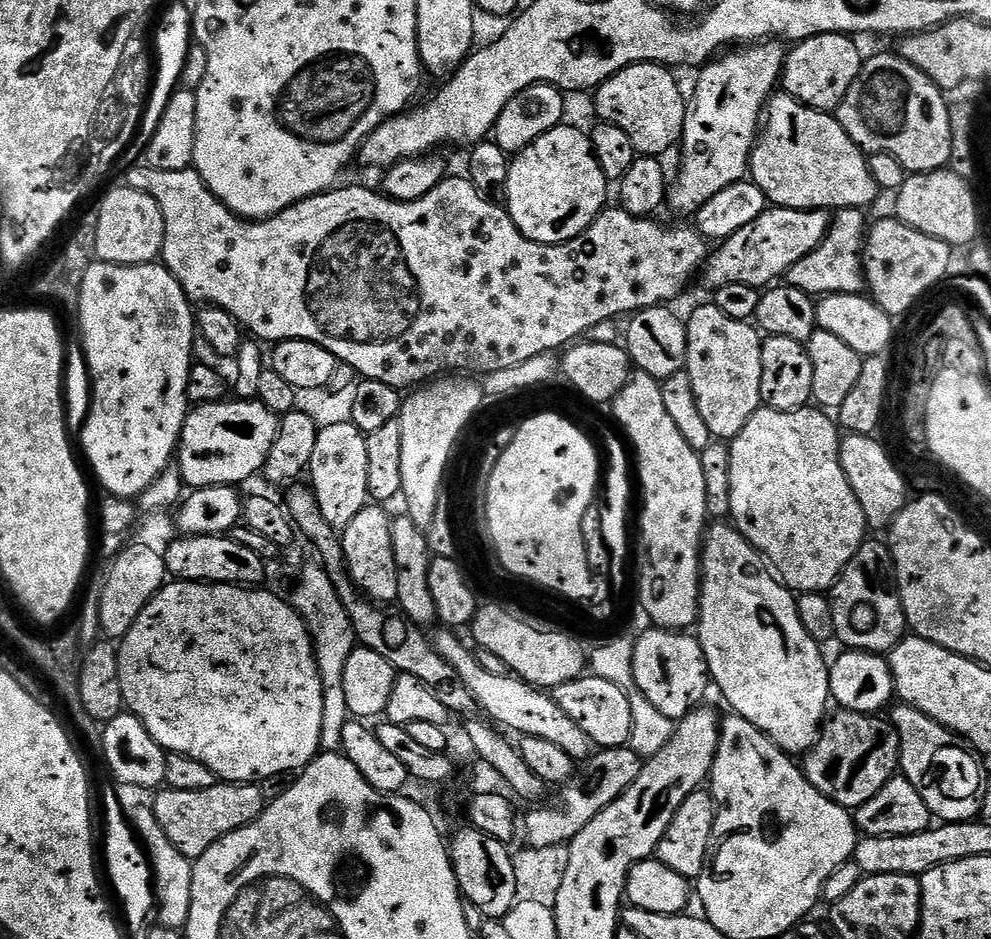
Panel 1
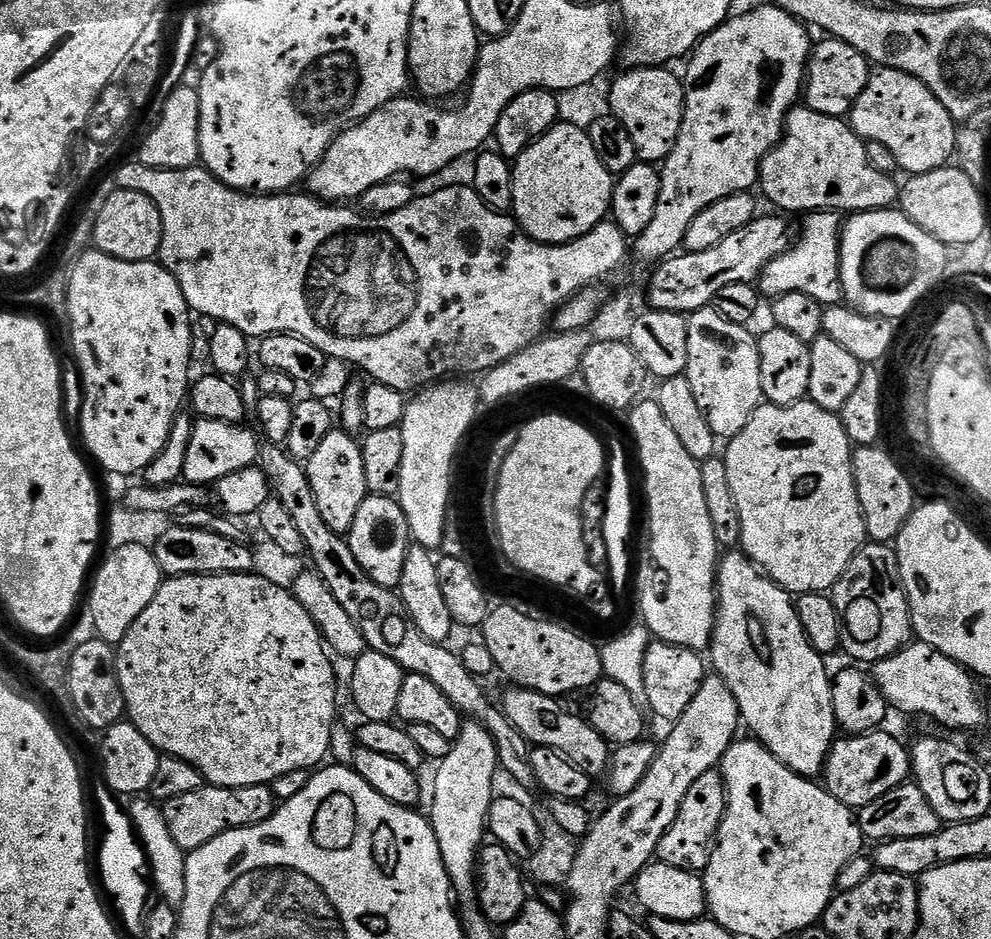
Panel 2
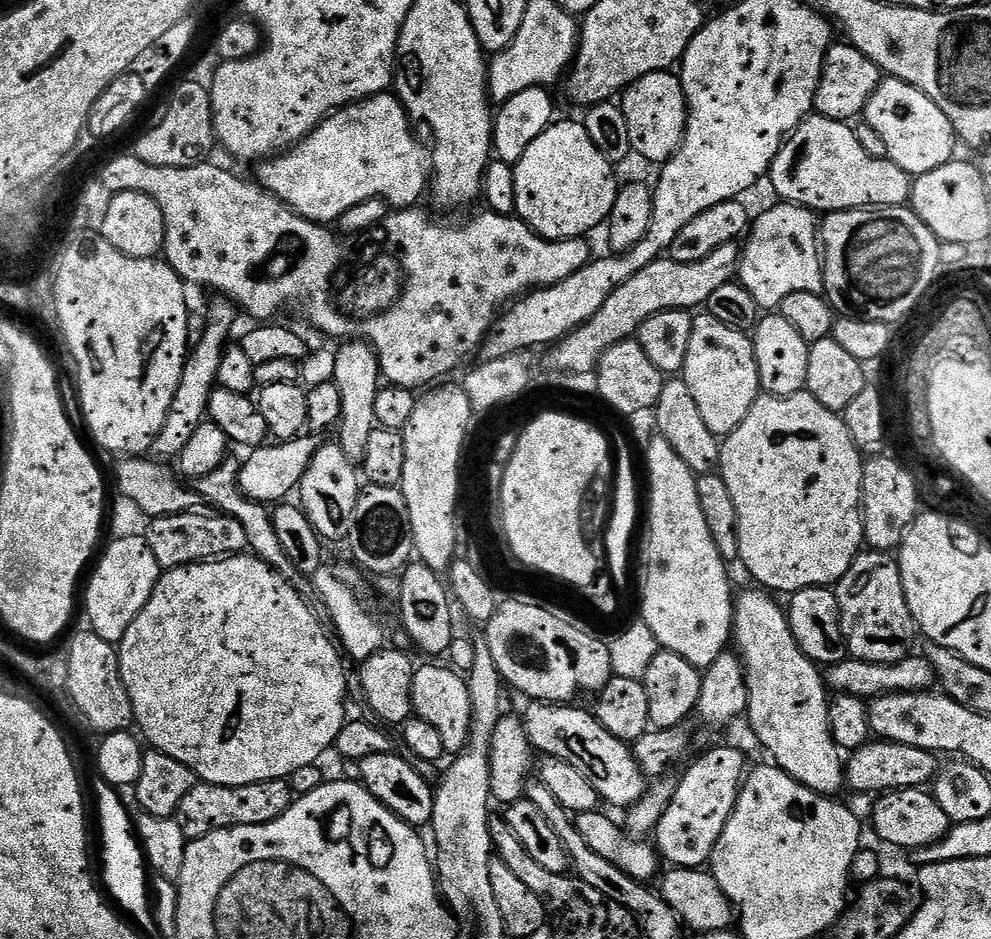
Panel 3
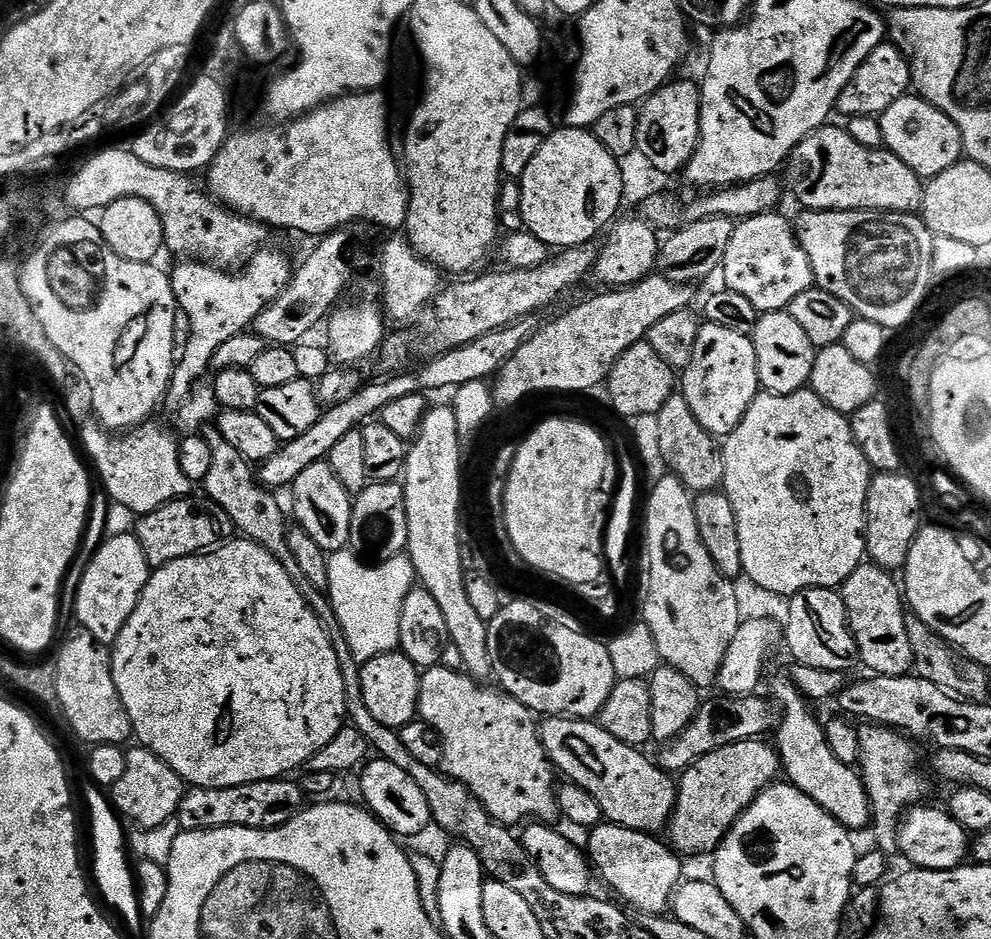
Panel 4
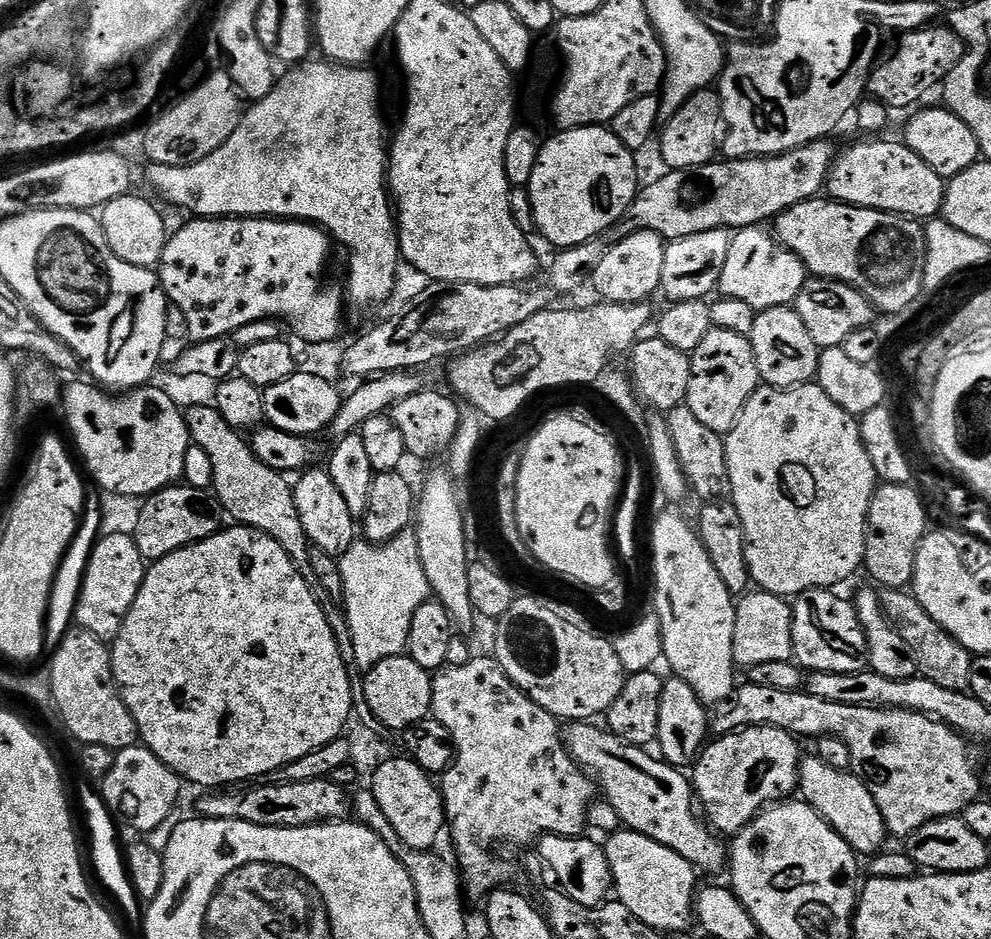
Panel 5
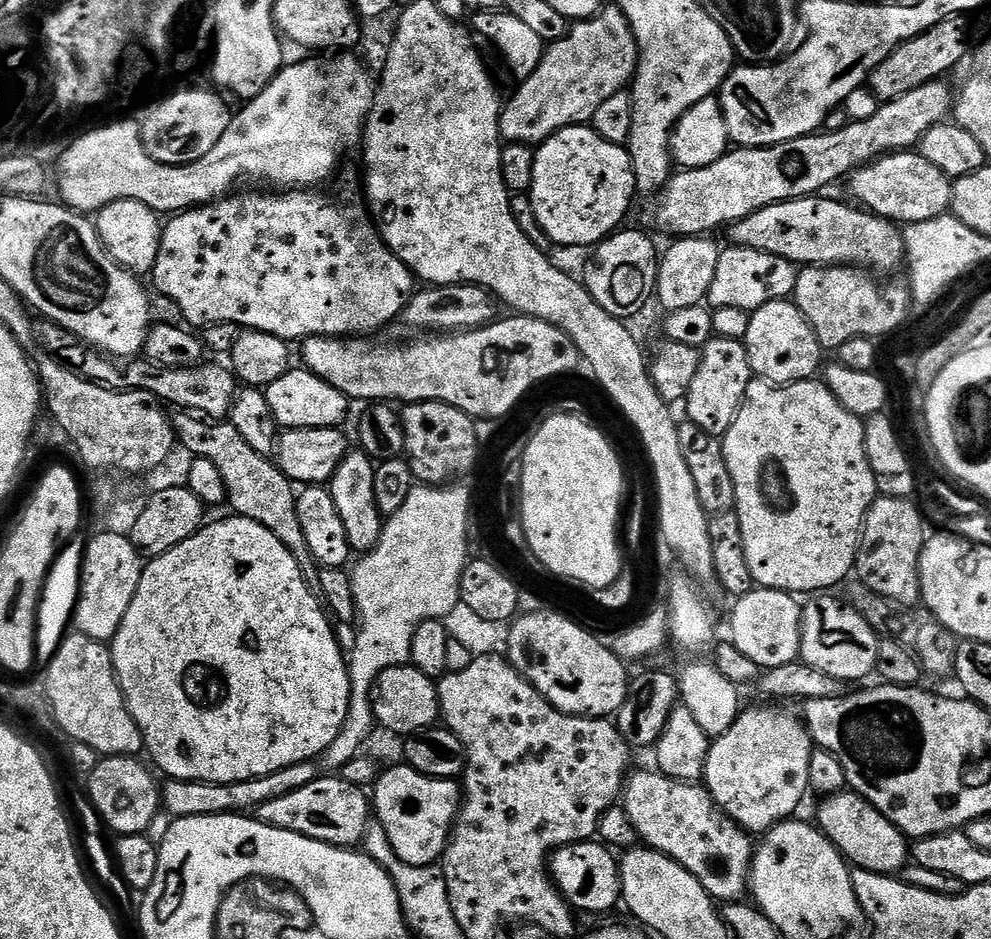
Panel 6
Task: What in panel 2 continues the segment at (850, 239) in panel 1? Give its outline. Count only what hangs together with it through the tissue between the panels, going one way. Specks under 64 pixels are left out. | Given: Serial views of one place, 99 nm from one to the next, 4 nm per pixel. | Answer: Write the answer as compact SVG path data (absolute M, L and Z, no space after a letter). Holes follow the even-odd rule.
M817 210L803 217L804 233L797 235L787 250L778 254L760 271L758 291L761 297L775 298L782 294L806 294L819 304L836 306L844 291L840 281L841 213L835 210Z

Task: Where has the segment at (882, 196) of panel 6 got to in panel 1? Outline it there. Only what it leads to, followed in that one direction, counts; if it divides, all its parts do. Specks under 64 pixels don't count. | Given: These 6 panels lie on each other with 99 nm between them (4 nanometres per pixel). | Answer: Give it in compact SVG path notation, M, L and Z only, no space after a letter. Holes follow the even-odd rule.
M787 94L773 95L768 102L762 135L752 149L750 179L766 194L769 205L777 208L867 209L882 192L868 169L868 156L842 130L835 115L808 108Z

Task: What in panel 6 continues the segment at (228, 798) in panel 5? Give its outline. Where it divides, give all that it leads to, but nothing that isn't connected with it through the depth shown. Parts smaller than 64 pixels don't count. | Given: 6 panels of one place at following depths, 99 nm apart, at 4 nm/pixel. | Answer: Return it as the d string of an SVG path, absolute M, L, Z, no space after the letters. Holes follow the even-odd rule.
M324 775L310 782L310 786L302 786L302 790L290 790L290 794L282 794L282 798L262 802L262 806L255 809L255 819L318 842L355 849L363 841L374 816L369 793L363 787L342 780L339 775Z

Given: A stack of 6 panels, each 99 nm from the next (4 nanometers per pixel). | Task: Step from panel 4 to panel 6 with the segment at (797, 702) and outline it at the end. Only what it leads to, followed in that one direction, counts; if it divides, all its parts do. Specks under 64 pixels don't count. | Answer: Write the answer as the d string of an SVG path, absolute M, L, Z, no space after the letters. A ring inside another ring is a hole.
M851 790L837 792L819 801L820 809L814 817L815 823L829 842L837 848L849 865L865 868L871 872L896 874L909 863L910 844L888 819L869 800Z

